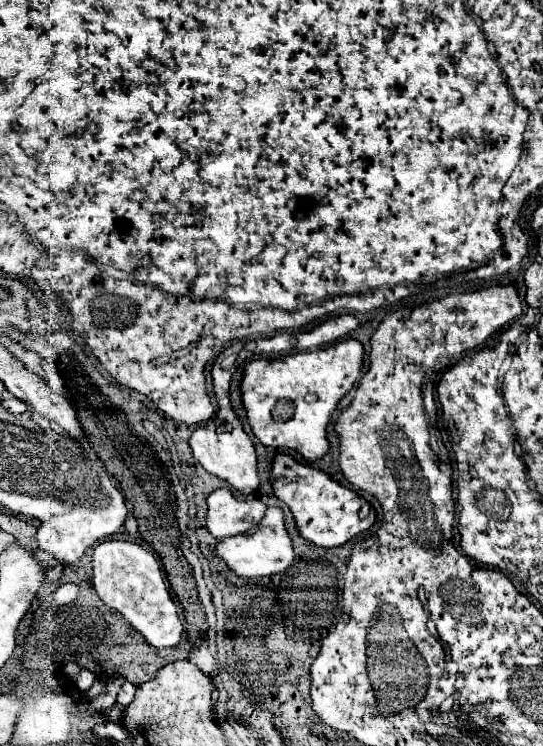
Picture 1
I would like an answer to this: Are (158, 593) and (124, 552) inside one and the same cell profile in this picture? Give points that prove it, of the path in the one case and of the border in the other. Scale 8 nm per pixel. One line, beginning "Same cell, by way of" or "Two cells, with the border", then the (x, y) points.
Same cell, by way of (145, 569)

